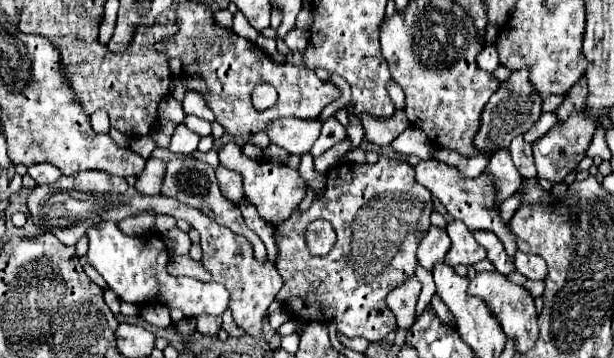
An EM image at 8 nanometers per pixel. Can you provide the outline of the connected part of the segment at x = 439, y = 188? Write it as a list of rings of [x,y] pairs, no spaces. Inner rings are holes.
[[[420,160],[414,166],[414,170],[416,170],[416,180],[422,186],[426,186],[444,204],[444,208],[456,220],[462,220],[470,230],[492,230],[502,240],[502,244],[504,244],[506,254],[510,256],[510,260],[514,260],[514,256],[518,252],[516,250],[516,242],[514,242],[516,238],[510,232],[510,226],[500,220],[498,210],[492,208],[494,206],[494,198],[496,198],[496,186],[494,186],[494,182],[492,182],[490,176],[482,174],[482,176],[470,180],[470,178],[464,178],[456,168],[452,168],[452,166],[444,164],[444,162],[438,162],[438,160],[428,160],[428,162]]]

